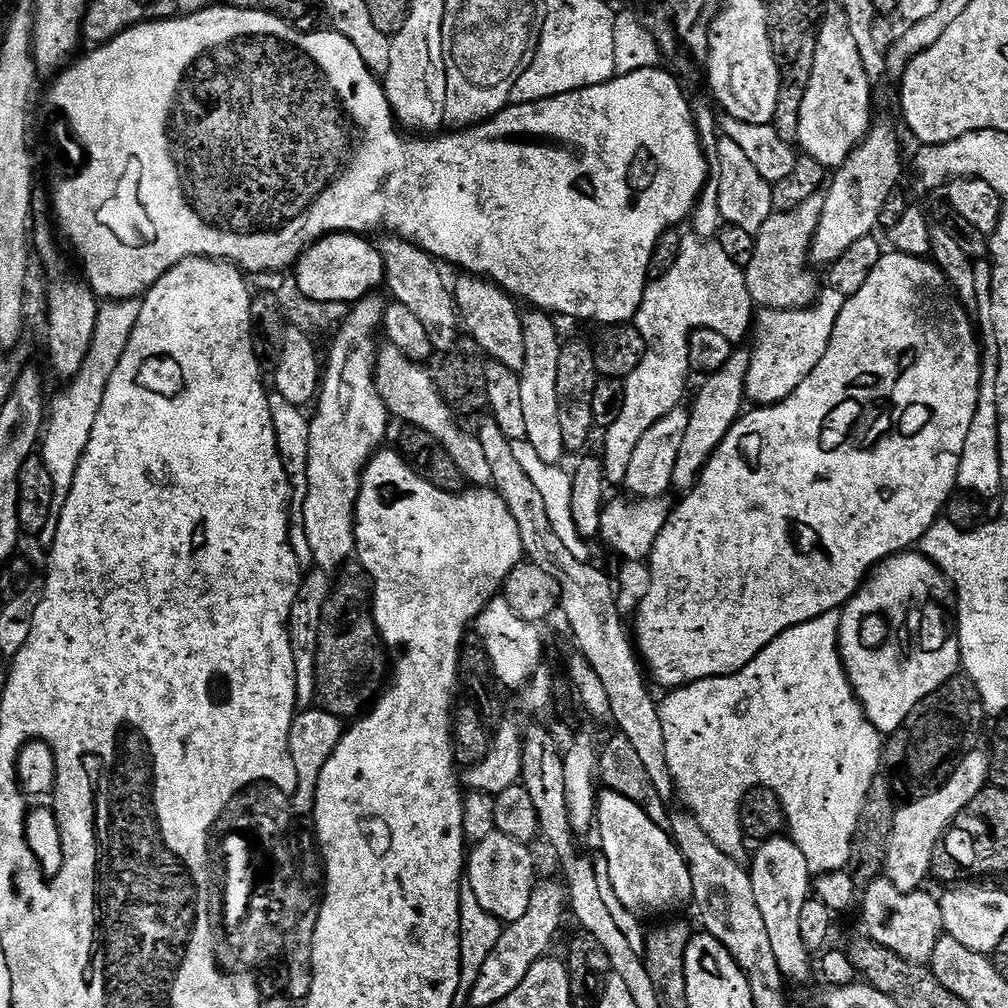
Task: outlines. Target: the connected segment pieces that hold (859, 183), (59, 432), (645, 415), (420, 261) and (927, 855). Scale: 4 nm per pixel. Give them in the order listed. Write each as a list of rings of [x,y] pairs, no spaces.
[[[873,123],[867,138],[852,151],[850,158],[846,158],[844,165],[831,173],[823,195],[822,218],[812,236],[810,260],[813,265],[831,266],[858,242],[858,238],[866,238],[877,231],[882,206],[886,206],[886,198],[897,191],[899,184],[896,183],[904,172],[903,164],[899,134],[888,124]]]
[[[139,299],[101,303],[94,342],[82,370],[73,380],[67,381],[64,389],[53,400],[51,397],[46,427],[42,432],[42,455],[54,478],[57,501],[63,502],[70,494],[78,462],[86,450],[86,442],[90,442],[94,418],[98,418],[98,410],[102,406],[102,394],[106,394],[110,374],[118,370],[118,362],[122,360],[134,326],[138,326],[138,314],[142,314],[142,303]]]
[[[688,234],[680,241],[680,257],[676,264],[664,276],[657,276],[644,290],[642,306],[636,312],[634,321],[636,329],[644,339],[644,357],[634,370],[624,380],[624,401],[622,402],[622,414],[618,414],[618,422],[610,426],[604,433],[604,478],[609,485],[623,485],[626,478],[626,470],[630,470],[630,458],[638,442],[642,442],[642,434],[658,422],[658,418],[666,418],[670,410],[681,407],[685,403],[684,391],[688,388],[688,376],[690,369],[690,346],[688,339],[696,328],[716,329],[718,334],[725,335],[727,340],[739,342],[747,332],[751,333],[754,328],[754,305],[744,277],[745,269],[740,268],[728,257],[728,252],[712,238],[704,239],[695,234]]]
[[[384,234],[378,240],[378,249],[384,263],[386,288],[392,291],[391,299],[409,308],[422,321],[422,326],[426,326],[426,335],[437,353],[447,354],[458,339],[458,313],[453,289],[440,273],[441,265],[429,252],[423,252],[418,245],[395,234]]]
[[[973,750],[966,759],[956,765],[948,781],[941,784],[928,796],[909,799],[896,810],[894,830],[888,838],[888,853],[884,859],[887,879],[893,880],[904,892],[914,892],[928,876],[932,859],[941,847],[945,832],[958,818],[958,814],[986,787],[990,780],[990,756],[987,751]]]

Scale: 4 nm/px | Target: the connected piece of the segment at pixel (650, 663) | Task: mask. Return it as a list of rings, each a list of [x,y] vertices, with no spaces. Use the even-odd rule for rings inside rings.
[[[895,250],[881,255],[878,266],[874,266],[862,290],[845,299],[830,346],[826,346],[826,354],[822,354],[822,362],[810,370],[810,374],[786,399],[779,400],[777,404],[753,407],[753,412],[748,410],[741,415],[717,446],[716,453],[708,459],[696,484],[681,499],[684,501],[673,507],[666,526],[658,534],[650,557],[648,593],[641,598],[634,613],[634,647],[653,681],[656,679],[664,690],[671,690],[693,684],[695,680],[732,676],[786,630],[827,612],[843,609],[876,565],[897,552],[909,551],[923,541],[932,525],[941,519],[948,501],[958,488],[956,479],[962,446],[966,446],[966,434],[970,431],[970,422],[974,422],[980,397],[982,363],[976,335],[975,323],[937,264],[931,259]]]

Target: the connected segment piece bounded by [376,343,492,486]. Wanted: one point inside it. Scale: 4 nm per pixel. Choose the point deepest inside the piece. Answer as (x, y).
(410, 392)

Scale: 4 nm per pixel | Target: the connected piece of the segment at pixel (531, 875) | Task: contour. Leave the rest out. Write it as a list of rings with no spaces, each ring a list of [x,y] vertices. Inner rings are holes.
[[[494,831],[490,838],[482,838],[482,842],[467,853],[466,883],[474,890],[482,908],[505,925],[517,922],[529,909],[531,892],[538,880],[532,850],[529,845]]]

